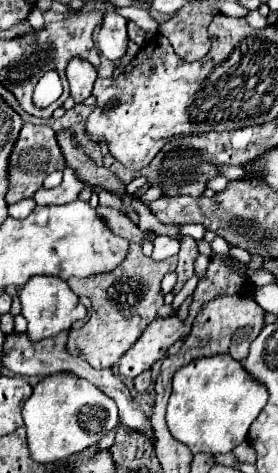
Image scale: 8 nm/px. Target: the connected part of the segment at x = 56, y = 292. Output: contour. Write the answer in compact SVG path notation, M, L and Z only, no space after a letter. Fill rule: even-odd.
M32 276L32 280L28 280L20 290L20 302L22 302L22 314L28 320L30 340L44 340L56 336L58 332L68 330L76 320L84 318L84 306L78 302L78 296L72 292L66 280L60 280L56 276ZM58 324L64 326L56 328Z

